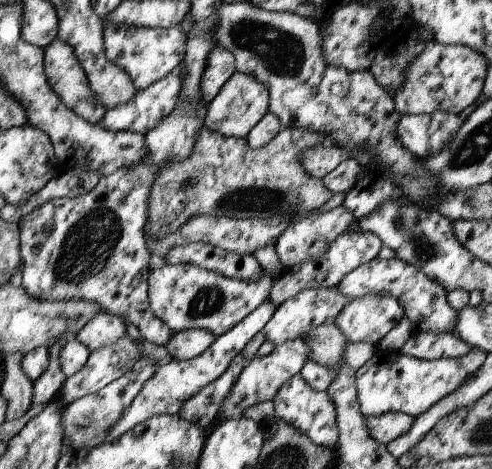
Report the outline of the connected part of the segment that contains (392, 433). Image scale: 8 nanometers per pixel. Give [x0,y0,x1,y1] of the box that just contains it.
[365,412,416,446]

